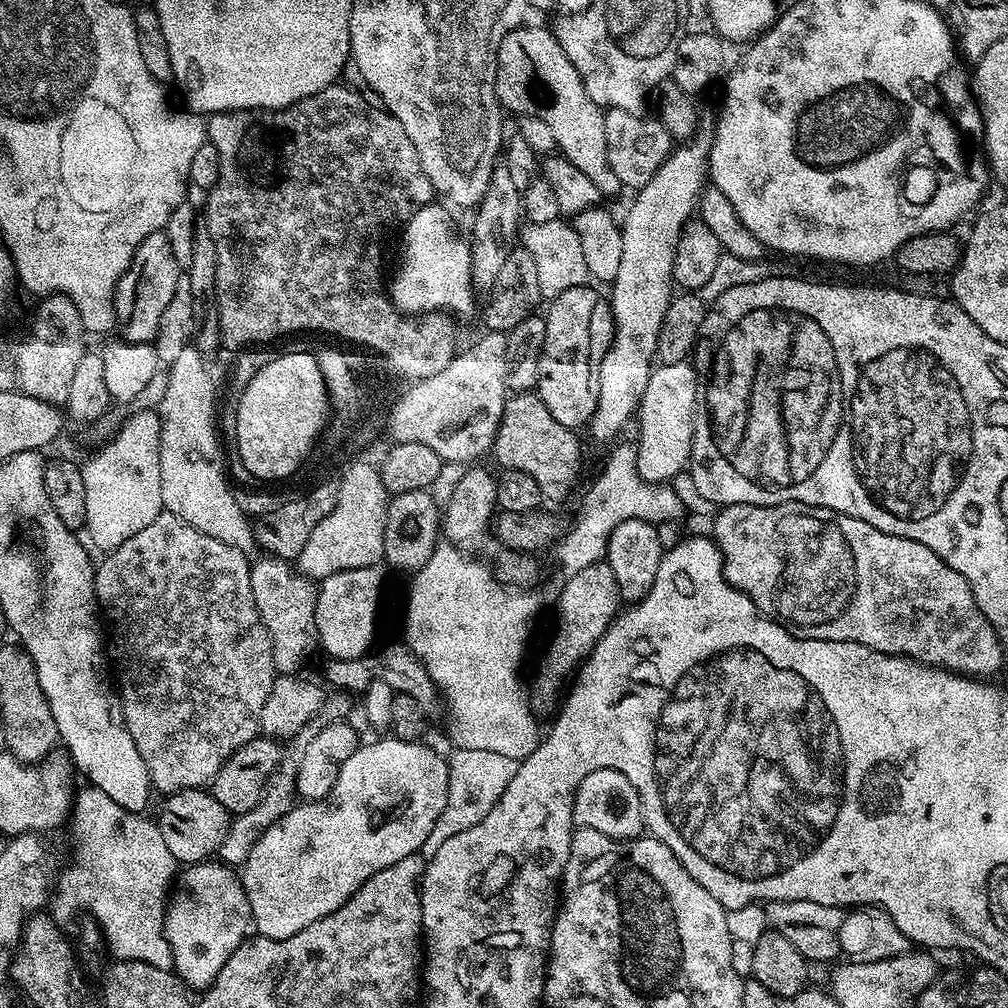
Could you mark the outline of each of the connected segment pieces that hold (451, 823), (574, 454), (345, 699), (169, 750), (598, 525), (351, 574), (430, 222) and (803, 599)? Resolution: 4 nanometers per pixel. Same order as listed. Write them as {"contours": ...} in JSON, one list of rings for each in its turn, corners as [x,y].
{"contours":[[[[456,748],[453,756],[447,757],[448,796],[444,799],[444,809],[434,822],[434,830],[430,830],[430,838],[426,838],[422,849],[425,857],[431,858],[446,842],[446,838],[454,838],[454,834],[462,834],[462,830],[470,830],[470,826],[478,826],[496,804],[505,799],[510,778],[516,773],[517,760],[506,758],[502,754],[494,754],[494,750],[466,750]]],[[[535,391],[517,392],[509,395],[504,403],[500,425],[496,430],[496,440],[492,444],[491,455],[501,465],[501,469],[522,470],[522,474],[530,474],[530,478],[538,484],[538,490],[545,501],[560,500],[572,488],[576,475],[580,472],[580,440],[573,429],[562,426],[560,422],[554,422],[554,416],[541,402]]],[[[339,690],[333,691],[325,699],[319,718],[306,722],[306,726],[302,726],[302,730],[298,730],[298,734],[287,741],[275,772],[270,774],[270,778],[266,778],[264,793],[260,801],[254,806],[254,810],[246,810],[239,813],[233,819],[230,830],[226,830],[226,838],[222,838],[222,846],[218,853],[219,859],[223,863],[229,866],[243,866],[250,854],[250,850],[254,850],[254,842],[258,842],[258,838],[269,826],[281,820],[293,808],[294,801],[298,796],[296,791],[298,766],[302,766],[302,758],[306,754],[306,746],[310,746],[310,741],[318,735],[318,730],[324,728],[325,722],[336,722],[341,718],[347,717],[344,715],[351,710],[352,700],[353,697],[349,693]]],[[[163,511],[146,530],[138,530],[134,538],[126,538],[122,546],[107,553],[95,565],[96,569],[96,603],[99,611],[104,612],[106,632],[112,635],[110,656],[116,659],[114,676],[118,681],[120,705],[124,711],[124,721],[128,727],[130,738],[134,738],[134,746],[138,746],[138,754],[142,754],[142,762],[146,762],[148,778],[153,789],[160,794],[180,792],[184,788],[204,788],[211,785],[218,770],[242,746],[257,739],[261,731],[260,715],[266,706],[266,698],[270,694],[272,684],[278,675],[274,666],[274,650],[270,642],[270,634],[258,614],[258,606],[254,606],[254,594],[250,586],[252,564],[243,556],[241,549],[225,541],[218,541],[209,534],[202,533],[194,526],[187,524],[180,517]]],[[[631,443],[619,444],[609,454],[604,469],[596,476],[596,481],[585,490],[576,521],[573,524],[571,521],[563,538],[555,545],[554,553],[560,559],[560,568],[564,574],[601,563],[605,559],[608,539],[614,526],[622,526],[622,522],[641,520],[657,525],[667,520],[679,521],[685,515],[682,498],[678,498],[667,483],[649,484],[638,474],[635,447]]],[[[379,565],[347,569],[334,573],[319,583],[315,606],[317,639],[321,649],[323,651],[325,649],[331,659],[360,658],[369,655],[377,645],[376,640],[379,638],[388,616],[386,576],[383,571],[385,572],[385,569]]],[[[439,203],[422,206],[403,225],[404,245],[400,248],[400,269],[392,280],[392,288],[390,284],[392,307],[404,314],[468,316],[478,308],[478,300],[476,304],[472,297],[472,250],[465,241],[464,244],[460,241],[448,217],[449,209]]],[[[791,500],[785,504],[729,504],[721,507],[711,521],[711,539],[716,541],[716,549],[724,559],[724,577],[730,586],[734,586],[763,614],[778,622],[790,634],[801,636],[804,640],[829,640],[830,642],[858,642],[862,646],[870,646],[870,650],[885,652],[891,656],[907,656],[910,660],[917,660],[920,664],[932,664],[936,668],[946,668],[950,672],[958,672],[961,676],[973,678],[992,678],[992,675],[1004,664],[1005,645],[1000,643],[996,628],[978,610],[978,602],[962,574],[954,570],[934,550],[922,546],[922,542],[914,542],[910,538],[891,536],[874,526],[870,522],[862,522],[858,518],[850,518],[841,512],[829,508],[819,508],[809,504],[800,504]]]]}

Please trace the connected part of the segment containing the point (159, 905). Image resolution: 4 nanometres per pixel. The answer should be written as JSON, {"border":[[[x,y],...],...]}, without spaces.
{"border":[[[89,784],[73,797],[71,824],[76,840],[76,863],[59,875],[54,893],[49,897],[48,914],[52,920],[60,927],[68,928],[79,911],[88,912],[103,937],[105,934],[116,960],[142,961],[158,969],[170,970],[172,951],[164,934],[164,914],[180,863],[167,849],[159,825],[153,819],[150,821],[146,816],[126,810],[108,794]]]}

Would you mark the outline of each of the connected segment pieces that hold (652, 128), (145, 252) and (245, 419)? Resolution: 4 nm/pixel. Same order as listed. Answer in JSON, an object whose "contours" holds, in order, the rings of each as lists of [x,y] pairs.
{"contours":[[[[610,108],[605,111],[606,122],[606,158],[610,158],[610,166],[614,174],[618,174],[618,182],[625,188],[638,190],[654,178],[654,174],[662,166],[664,159],[674,151],[672,135],[662,126],[658,118],[647,120],[644,114],[627,112]]],[[[161,230],[142,238],[138,250],[134,250],[128,273],[116,283],[114,328],[120,331],[117,332],[119,339],[127,344],[152,344],[155,341],[158,318],[162,318],[166,304],[170,298],[174,298],[174,290],[181,275],[180,263],[170,250],[167,231]]],[[[284,352],[279,356],[279,354],[273,355],[270,362],[266,362],[266,366],[262,366],[262,370],[258,370],[258,374],[254,374],[254,378],[250,378],[250,382],[246,387],[239,389],[238,396],[240,396],[240,401],[234,404],[236,410],[236,439],[234,441],[234,447],[236,447],[236,452],[238,455],[239,463],[244,465],[245,473],[250,477],[257,476],[260,480],[283,480],[287,481],[291,476],[293,476],[303,463],[305,459],[309,456],[309,453],[313,451],[313,445],[320,436],[320,432],[324,430],[326,424],[329,423],[329,402],[328,402],[328,392],[326,382],[323,380],[322,372],[319,369],[319,364],[317,359],[306,352]]]]}

